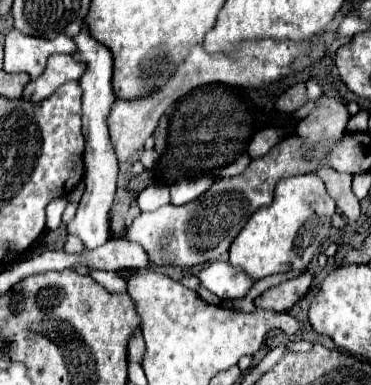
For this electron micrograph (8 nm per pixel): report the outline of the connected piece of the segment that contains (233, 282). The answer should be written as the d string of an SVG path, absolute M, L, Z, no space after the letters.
M227 261L207 263L197 277L201 285L219 299L239 299L253 287L253 279Z

